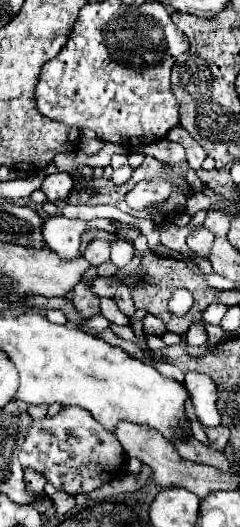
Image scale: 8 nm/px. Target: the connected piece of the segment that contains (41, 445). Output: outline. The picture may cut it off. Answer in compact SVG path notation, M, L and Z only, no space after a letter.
M65 406L55 416L31 416L31 426L19 452L19 462L23 468L39 472L53 488L71 496L93 492L113 478L127 474L123 446L115 434L105 430L93 414L79 406Z

